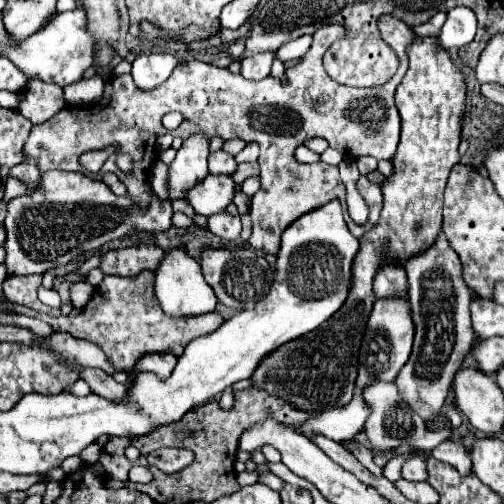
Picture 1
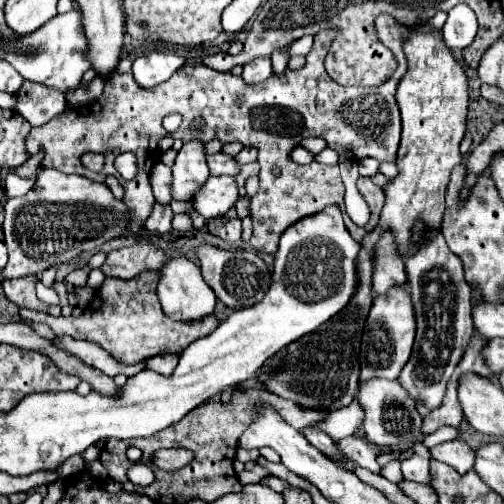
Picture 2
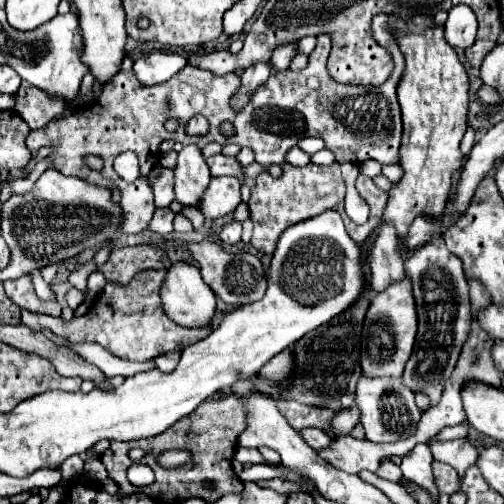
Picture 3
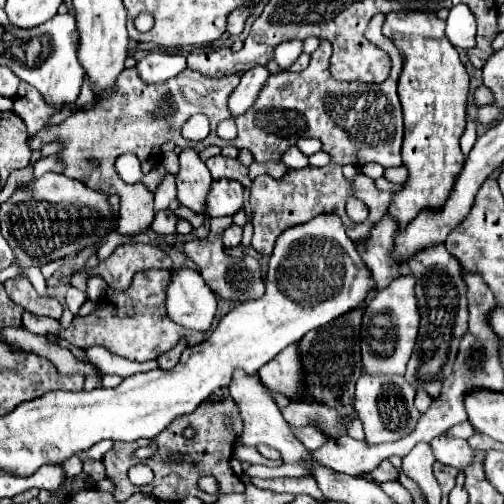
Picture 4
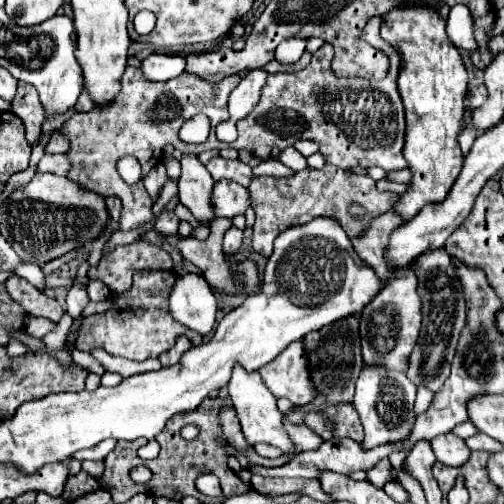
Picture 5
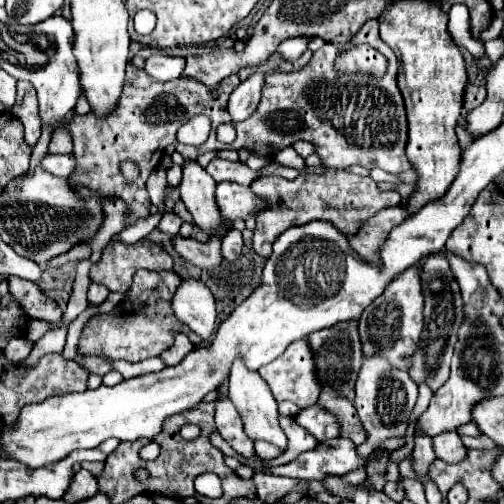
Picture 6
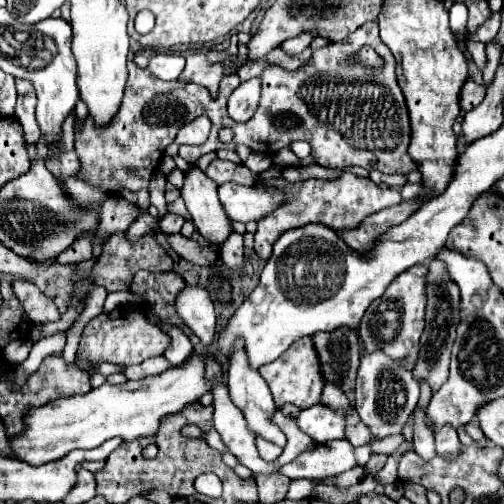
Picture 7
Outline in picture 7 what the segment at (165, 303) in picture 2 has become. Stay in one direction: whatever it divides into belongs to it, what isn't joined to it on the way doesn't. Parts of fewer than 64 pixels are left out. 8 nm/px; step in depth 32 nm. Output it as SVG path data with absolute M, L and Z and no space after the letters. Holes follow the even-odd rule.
M186 284L178 292L174 308L184 324L202 340L204 346L210 346L214 342L216 312L214 300L206 288L202 288L200 284Z

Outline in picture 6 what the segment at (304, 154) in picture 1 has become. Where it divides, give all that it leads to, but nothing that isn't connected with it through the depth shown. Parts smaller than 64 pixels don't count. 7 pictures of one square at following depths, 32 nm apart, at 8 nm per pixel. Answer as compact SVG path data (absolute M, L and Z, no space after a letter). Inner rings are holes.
M288 146L288 148L280 150L280 152L274 156L274 160L276 160L276 162L280 162L280 164L284 164L284 166L296 168L296 170L304 170L304 168L306 168L304 158L302 158L302 156L292 148L292 146Z

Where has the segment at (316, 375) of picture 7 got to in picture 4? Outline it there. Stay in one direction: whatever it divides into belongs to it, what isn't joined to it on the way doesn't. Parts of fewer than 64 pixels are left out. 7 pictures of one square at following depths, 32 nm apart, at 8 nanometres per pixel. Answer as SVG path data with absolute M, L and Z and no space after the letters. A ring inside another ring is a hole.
M292 344L276 356L276 360L270 360L260 368L260 378L262 382L286 396L286 398L298 398L302 394L302 380L300 380L300 358L298 358L298 346Z

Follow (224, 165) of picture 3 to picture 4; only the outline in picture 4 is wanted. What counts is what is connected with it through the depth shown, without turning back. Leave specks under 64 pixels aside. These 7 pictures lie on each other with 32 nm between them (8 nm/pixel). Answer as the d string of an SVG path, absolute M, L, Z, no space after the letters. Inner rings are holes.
M218 154L218 156L208 158L206 166L208 166L212 178L234 178L234 180L242 182L244 186L250 186L248 168L242 166L236 158L226 158L226 156Z

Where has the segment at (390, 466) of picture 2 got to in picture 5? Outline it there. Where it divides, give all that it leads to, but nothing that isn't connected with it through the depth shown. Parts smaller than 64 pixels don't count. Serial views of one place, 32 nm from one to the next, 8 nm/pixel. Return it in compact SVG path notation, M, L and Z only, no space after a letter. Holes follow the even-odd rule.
M388 458L380 460L372 470L367 472L367 480L376 484L377 488L382 488L386 482L392 478L392 464Z

